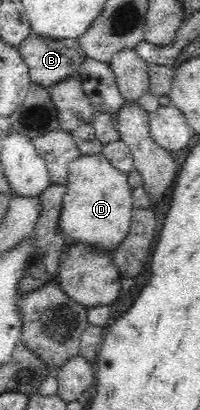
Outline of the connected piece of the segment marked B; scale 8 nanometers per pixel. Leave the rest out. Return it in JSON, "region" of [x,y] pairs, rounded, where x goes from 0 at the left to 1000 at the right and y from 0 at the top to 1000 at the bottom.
{"region":[[[155,80],[90,115],[95,129],[145,163],[160,200],[240,217],[395,176],[395,161],[440,141],[385,95],[260,95]]]}

